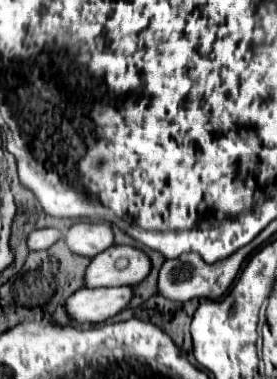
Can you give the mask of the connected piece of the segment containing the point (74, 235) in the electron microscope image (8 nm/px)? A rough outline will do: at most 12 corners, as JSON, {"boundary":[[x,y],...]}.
{"boundary":[[77,223],[65,243],[77,255],[95,257],[113,245],[105,223]]}

